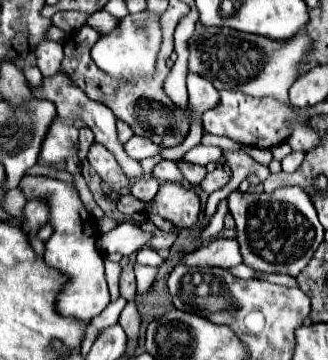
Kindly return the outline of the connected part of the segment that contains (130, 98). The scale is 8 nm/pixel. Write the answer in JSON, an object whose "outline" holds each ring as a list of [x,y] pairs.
{"outline":[[[84,25],[76,33],[72,33],[64,43],[64,53],[66,55],[64,55],[64,61],[62,61],[62,73],[66,73],[90,99],[100,101],[104,105],[120,105],[120,119],[124,123],[128,123],[132,127],[132,131],[136,131],[136,135],[146,135],[146,137],[156,135],[160,139],[162,147],[180,145],[186,139],[186,135],[192,127],[194,111],[192,111],[192,105],[188,105],[186,109],[180,109],[164,93],[164,79],[170,72],[168,55],[172,55],[172,51],[174,51],[174,41],[166,39],[166,43],[160,51],[160,57],[158,57],[158,67],[156,67],[156,77],[154,79],[136,81],[136,85],[120,85],[120,81],[112,81],[112,77],[108,77],[104,71],[100,71],[90,57],[90,49],[98,39],[100,39],[100,33],[90,25]]]}

